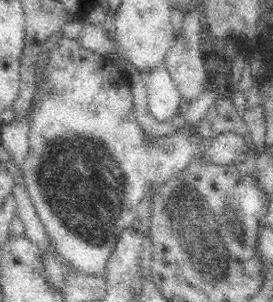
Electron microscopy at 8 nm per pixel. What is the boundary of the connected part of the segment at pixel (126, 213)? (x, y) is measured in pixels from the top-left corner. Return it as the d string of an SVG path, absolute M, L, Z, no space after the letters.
M63 33L53 35L46 40L40 47L39 62L37 65L37 75L40 77L39 88L43 91L43 98L34 113L34 121L32 121L32 129L30 129L29 151L20 167L20 171L24 176L25 188L29 194L33 207L41 219L41 223L51 241L51 245L55 248L58 256L71 268L74 272L84 273L89 277L100 277L104 283L108 281L108 263L110 257L116 249L120 234L128 227L137 226L138 207L145 199L151 188L162 187L166 183L170 183L172 179L176 179L182 172L186 171L190 165L194 163L205 163L206 165L220 165L221 167L229 167L242 163L247 159L248 151L244 139L234 133L226 133L210 140L204 140L200 136L200 130L193 127L192 132L174 132L168 139L151 140L144 133L138 119L136 118L133 108L133 97L129 89L129 85L122 73L114 63L101 56L99 53L84 49L76 40L66 38Z

